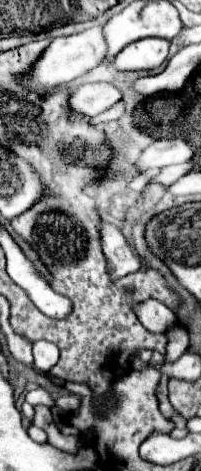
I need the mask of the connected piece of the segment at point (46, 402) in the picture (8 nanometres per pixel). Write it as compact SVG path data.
M34 389L30 393L26 393L26 401L32 405L32 407L38 407L38 405L44 405L44 407L54 407L54 399L50 397L50 393L46 389Z

